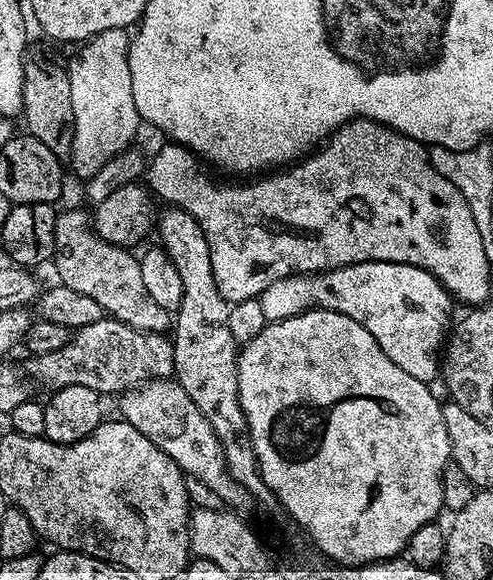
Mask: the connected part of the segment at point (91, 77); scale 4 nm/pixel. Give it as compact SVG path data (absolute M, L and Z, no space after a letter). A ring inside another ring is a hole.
M112 29L89 38L70 61L67 61L69 82L71 83L71 107L75 111L75 143L68 164L73 164L73 173L79 179L89 178L108 160L134 144L133 136L143 125L139 111L135 107L135 95L131 95L131 67L129 66L129 29Z

